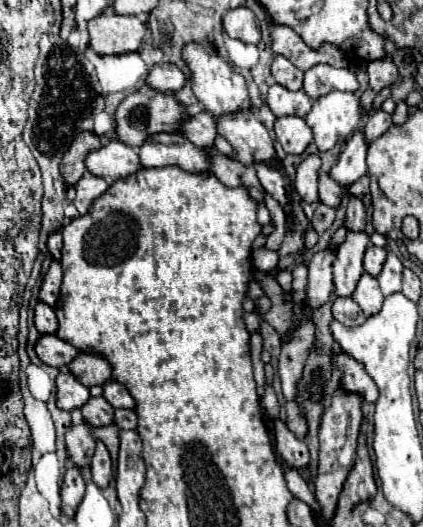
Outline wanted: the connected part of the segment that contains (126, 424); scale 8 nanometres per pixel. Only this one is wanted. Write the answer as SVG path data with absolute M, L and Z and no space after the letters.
M115 410L115 424L121 428L121 430L135 430L137 428L137 414L135 410Z

